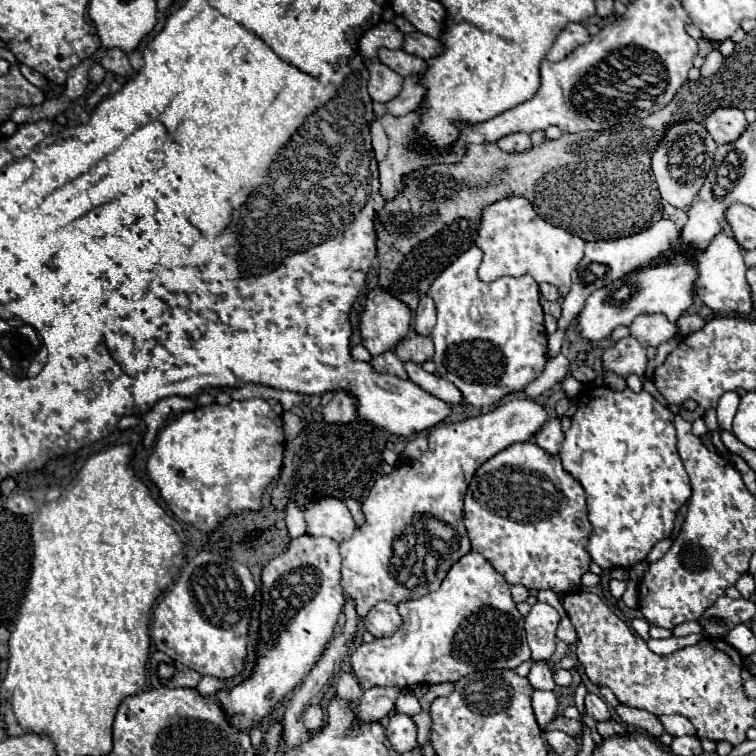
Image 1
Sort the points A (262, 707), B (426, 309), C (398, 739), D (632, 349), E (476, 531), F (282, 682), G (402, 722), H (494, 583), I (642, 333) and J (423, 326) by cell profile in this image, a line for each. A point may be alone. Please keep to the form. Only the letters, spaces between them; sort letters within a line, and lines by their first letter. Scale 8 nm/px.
A F
B J
C G
D
E
H
I

